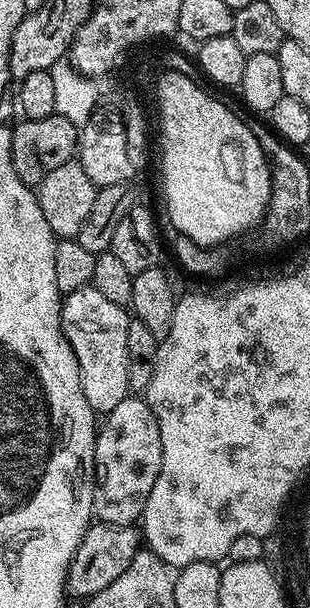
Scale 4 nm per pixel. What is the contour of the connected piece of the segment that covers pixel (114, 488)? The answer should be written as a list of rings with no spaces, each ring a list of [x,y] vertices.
[[[126,397],[115,405],[100,420],[95,441],[95,457],[93,458],[93,514],[100,522],[111,526],[130,526],[141,518],[147,497],[151,493],[151,485],[155,485],[155,477],[159,477],[159,469],[163,461],[163,441],[159,437],[159,421],[149,404],[141,397]]]

